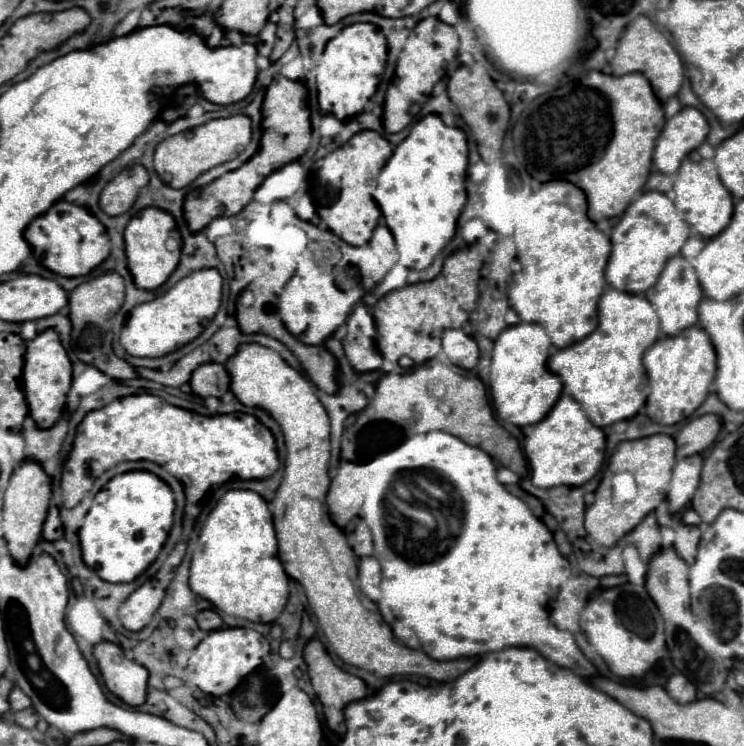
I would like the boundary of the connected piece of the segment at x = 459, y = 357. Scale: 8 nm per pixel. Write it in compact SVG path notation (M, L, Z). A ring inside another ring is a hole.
M463 330L443 332L443 352L455 366L461 366L465 370L475 368L479 360L477 342L471 336L467 336Z

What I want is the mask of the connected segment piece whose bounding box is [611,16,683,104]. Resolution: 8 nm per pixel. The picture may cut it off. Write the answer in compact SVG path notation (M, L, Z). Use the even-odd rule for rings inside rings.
M639 16L633 24L627 26L615 58L611 60L611 72L615 76L623 76L629 72L641 72L651 82L655 96L665 104L667 98L675 96L683 84L683 62L677 48L651 24L647 16Z

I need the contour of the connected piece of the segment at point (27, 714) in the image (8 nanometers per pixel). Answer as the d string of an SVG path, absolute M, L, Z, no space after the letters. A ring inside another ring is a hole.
M25 708L25 710L15 712L15 722L17 722L19 726L23 726L23 728L29 728L29 730L35 728L37 720L39 720L39 716L37 716L37 712L35 712L33 708Z

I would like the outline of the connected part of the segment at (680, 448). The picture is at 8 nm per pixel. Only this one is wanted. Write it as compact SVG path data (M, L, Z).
M705 414L687 422L677 434L677 458L685 458L707 450L721 430L723 422L717 414Z

